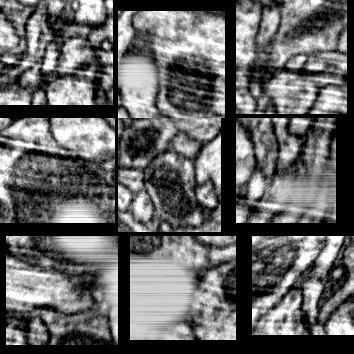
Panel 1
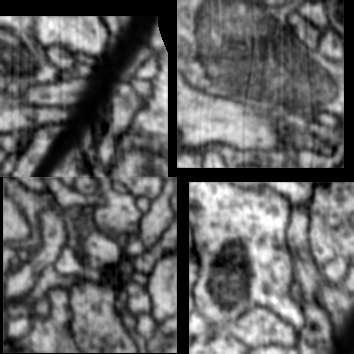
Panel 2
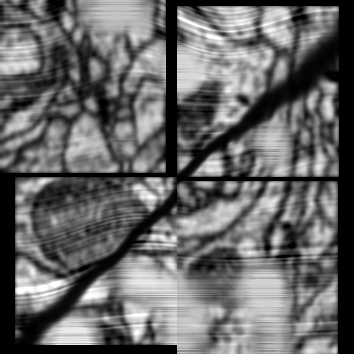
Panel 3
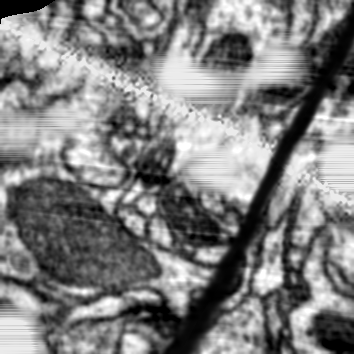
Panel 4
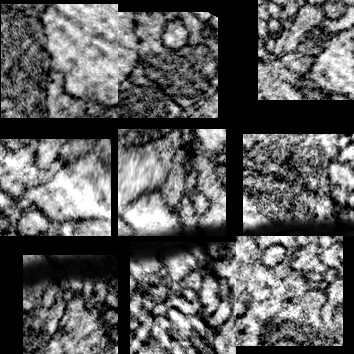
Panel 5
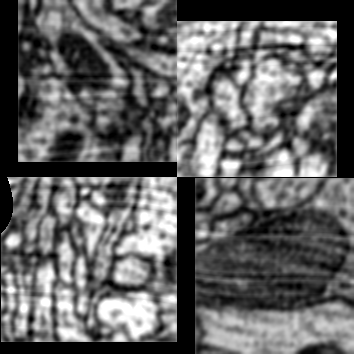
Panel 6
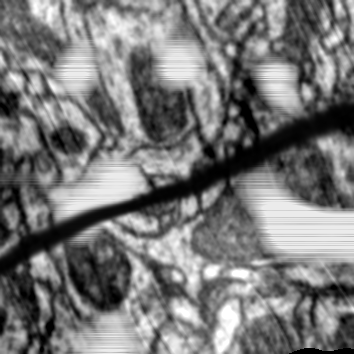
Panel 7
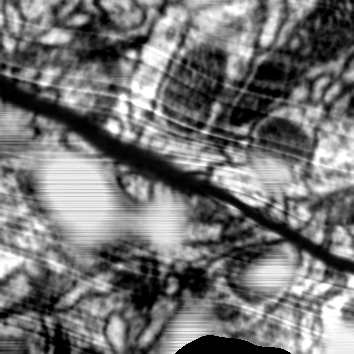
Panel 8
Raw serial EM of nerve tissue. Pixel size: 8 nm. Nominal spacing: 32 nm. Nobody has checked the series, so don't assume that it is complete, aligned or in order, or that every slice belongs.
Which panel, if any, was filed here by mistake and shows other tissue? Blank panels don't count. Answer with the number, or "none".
5

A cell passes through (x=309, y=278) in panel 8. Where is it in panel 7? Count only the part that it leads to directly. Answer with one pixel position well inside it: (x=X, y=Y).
(x=41, y=267)

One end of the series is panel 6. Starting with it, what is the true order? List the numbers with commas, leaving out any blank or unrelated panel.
6, 3, 2, 1, 7, 4, 8

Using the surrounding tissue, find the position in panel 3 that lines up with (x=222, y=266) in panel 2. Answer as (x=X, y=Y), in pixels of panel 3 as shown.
(x=195, y=95)

